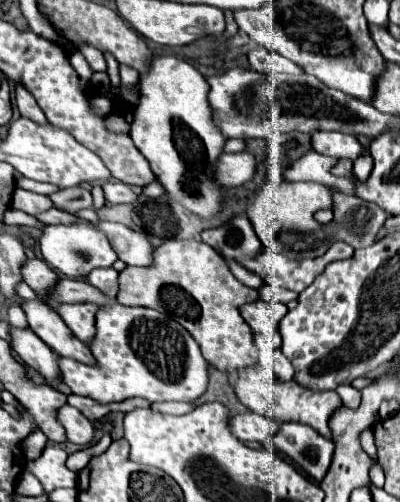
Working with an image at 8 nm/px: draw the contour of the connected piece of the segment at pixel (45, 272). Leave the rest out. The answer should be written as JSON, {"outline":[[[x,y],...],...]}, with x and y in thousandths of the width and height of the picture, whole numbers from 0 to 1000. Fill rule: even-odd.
{"outline":[[[65,516],[55,528],[55,556],[70,564],[100,596],[140,568],[145,548],[100,516]]]}

